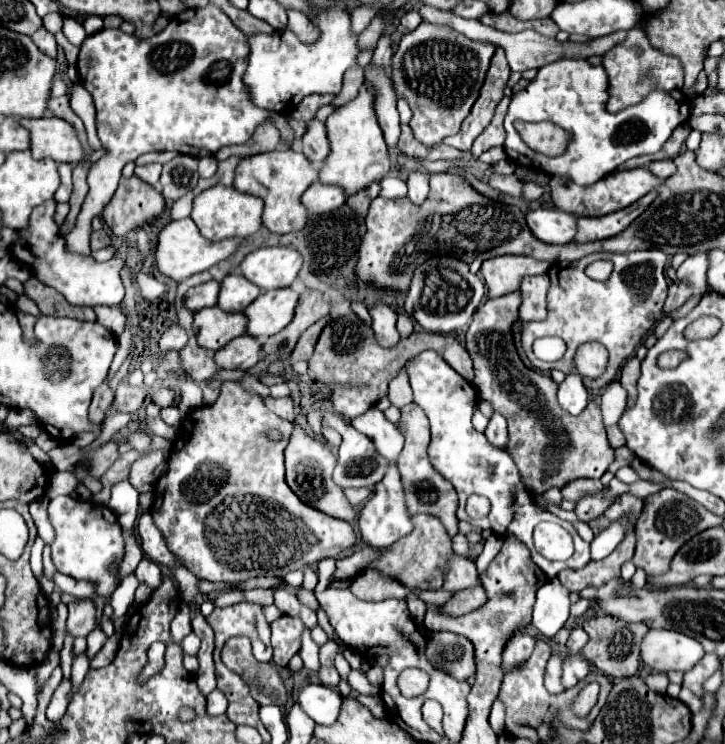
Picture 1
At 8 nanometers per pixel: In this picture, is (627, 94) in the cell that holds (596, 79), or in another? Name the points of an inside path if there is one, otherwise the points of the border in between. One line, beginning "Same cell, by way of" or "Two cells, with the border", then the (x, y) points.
Two cells, with the border (602, 65), (605, 67), (606, 73), (608, 74), (608, 83), (610, 83), (610, 87), (608, 87), (609, 99), (606, 106)

